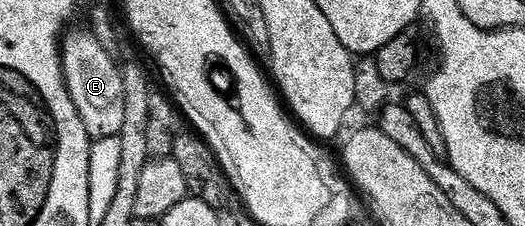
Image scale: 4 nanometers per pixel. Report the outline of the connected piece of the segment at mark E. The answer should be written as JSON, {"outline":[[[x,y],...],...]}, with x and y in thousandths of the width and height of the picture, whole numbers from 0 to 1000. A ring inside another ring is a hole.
{"outline":[[[149,128],[118,168],[118,310],[137,456],[179,624],[225,602],[236,562],[236,350],[211,221],[183,173],[177,142]]]}

